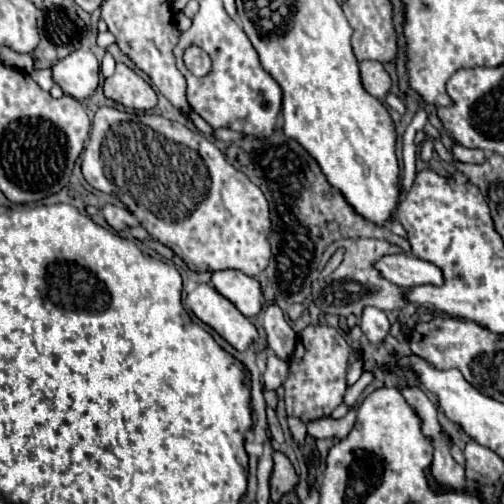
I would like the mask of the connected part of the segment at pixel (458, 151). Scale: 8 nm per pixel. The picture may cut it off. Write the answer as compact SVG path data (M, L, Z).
M456 144L452 152L454 152L454 158L460 160L460 162L478 162L480 164L486 158L486 154L482 150L478 150L478 148L466 148L466 146L460 146L460 144Z

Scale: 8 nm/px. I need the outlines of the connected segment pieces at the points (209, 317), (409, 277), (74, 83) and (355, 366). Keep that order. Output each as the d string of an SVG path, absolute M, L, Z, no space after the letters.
M198 284L194 292L190 292L186 296L186 306L204 322L208 324L210 328L214 328L222 338L226 338L236 350L246 350L250 344L254 344L258 340L258 332L256 332L256 326L240 314L240 310L230 302L226 300L212 284Z
M412 254L384 256L376 264L376 268L386 280L402 288L414 288L418 284L434 284L434 286L442 284L442 270L432 262L426 262Z
M76 50L52 66L52 78L64 94L76 100L86 100L98 88L100 62L90 50Z
M356 350L354 358L350 362L350 368L348 368L348 384L352 386L360 378L360 374L362 374L362 352Z

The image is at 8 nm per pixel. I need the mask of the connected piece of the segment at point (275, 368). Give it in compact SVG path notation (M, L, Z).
M276 354L268 356L266 372L264 372L264 388L274 390L286 382L286 376L290 376L290 362L278 358Z

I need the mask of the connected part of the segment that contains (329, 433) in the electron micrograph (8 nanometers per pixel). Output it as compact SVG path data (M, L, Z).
M352 406L348 414L340 420L332 420L332 418L312 420L308 424L308 434L314 438L344 438L352 430L354 418L356 418L356 406Z

